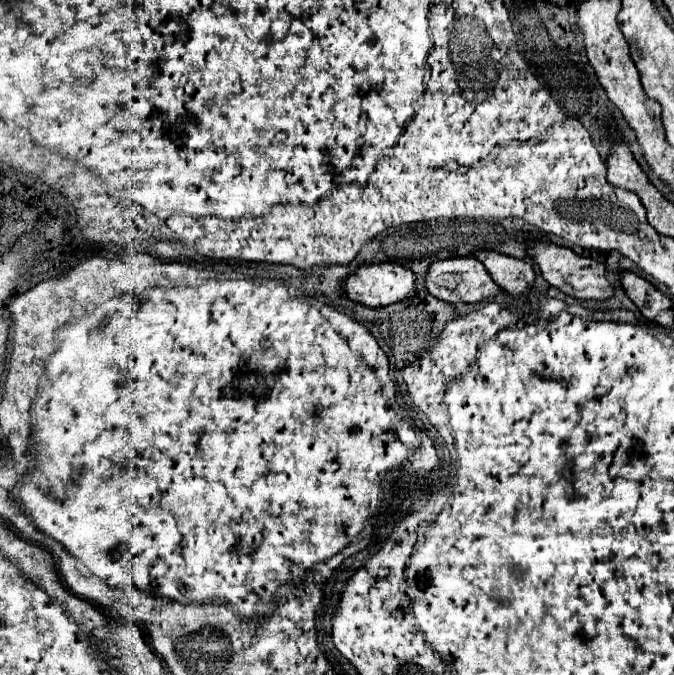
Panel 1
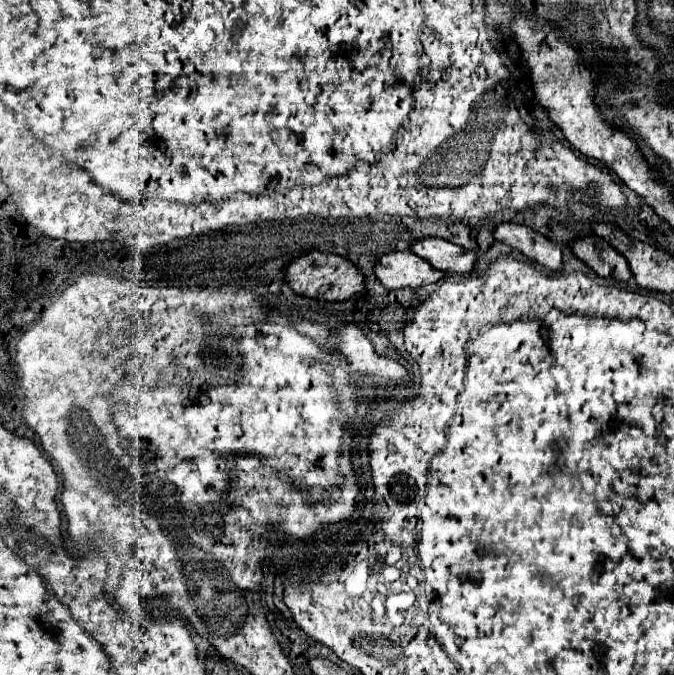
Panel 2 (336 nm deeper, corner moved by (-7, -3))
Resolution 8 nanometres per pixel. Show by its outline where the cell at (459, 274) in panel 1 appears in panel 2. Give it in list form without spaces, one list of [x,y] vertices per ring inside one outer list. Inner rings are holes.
[[[411,251],[383,255],[375,267],[375,275],[387,289],[417,289],[423,285],[433,285],[445,277],[443,271],[437,271],[431,263]]]

